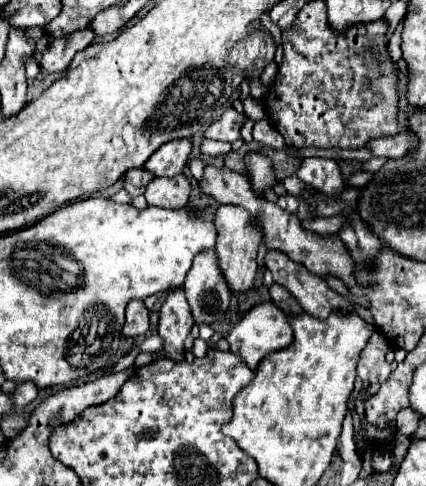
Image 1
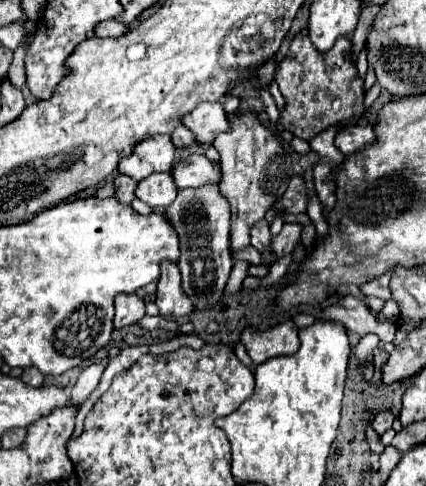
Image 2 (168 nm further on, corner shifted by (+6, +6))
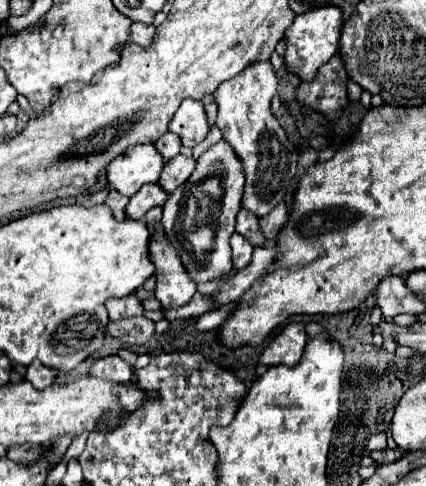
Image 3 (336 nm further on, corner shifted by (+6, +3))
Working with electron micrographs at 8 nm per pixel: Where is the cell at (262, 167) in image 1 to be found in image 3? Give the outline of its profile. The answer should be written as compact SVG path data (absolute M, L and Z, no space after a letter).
M270 61L254 63L238 73L234 79L228 79L218 85L216 89L216 105L218 105L218 119L216 125L220 127L224 141L230 143L238 159L242 161L246 185L242 207L262 217L270 213L280 201L284 201L294 177L296 177L296 161L298 149L288 141L284 129L278 125L270 111L270 101L276 95L276 75L272 71Z

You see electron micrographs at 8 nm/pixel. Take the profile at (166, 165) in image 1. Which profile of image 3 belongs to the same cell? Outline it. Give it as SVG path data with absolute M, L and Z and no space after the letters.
M134 145L116 157L108 167L108 187L132 197L142 185L156 183L164 169L164 159L150 145Z

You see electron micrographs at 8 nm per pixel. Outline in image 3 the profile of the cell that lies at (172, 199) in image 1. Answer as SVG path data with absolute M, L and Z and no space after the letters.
M142 185L142 189L126 205L126 215L132 219L142 219L148 209L164 205L166 197L168 193L160 185Z

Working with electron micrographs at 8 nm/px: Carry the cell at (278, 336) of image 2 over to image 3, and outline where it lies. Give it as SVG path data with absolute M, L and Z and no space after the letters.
M288 323L272 341L270 345L264 349L264 353L260 355L258 363L260 365L286 365L286 367L294 367L304 351L304 343L306 343L308 335L304 331L302 323Z

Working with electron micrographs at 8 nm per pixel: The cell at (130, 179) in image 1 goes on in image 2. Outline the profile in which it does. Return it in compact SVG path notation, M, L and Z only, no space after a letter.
M118 174L116 176L116 180L114 180L114 184L116 184L116 200L118 202L122 202L122 204L130 204L136 196L134 196L134 190L136 190L136 182L132 180L132 178L126 178L126 176L122 176L122 174Z

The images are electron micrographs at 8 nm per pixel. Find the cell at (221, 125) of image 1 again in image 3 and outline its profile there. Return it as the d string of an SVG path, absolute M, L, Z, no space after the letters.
M194 99L182 101L182 105L178 107L178 113L174 113L170 121L170 131L180 135L182 145L186 147L194 147L196 143L204 141L206 133L210 131L204 103L194 101Z

